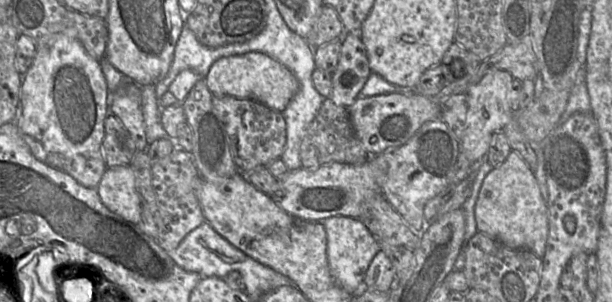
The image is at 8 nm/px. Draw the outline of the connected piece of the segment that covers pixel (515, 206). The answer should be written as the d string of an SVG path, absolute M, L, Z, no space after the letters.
M512 150L507 159L493 168L483 180L474 215L479 232L498 239L512 250L528 249L541 259L544 256L549 233L547 203L542 197L534 173L516 151Z

